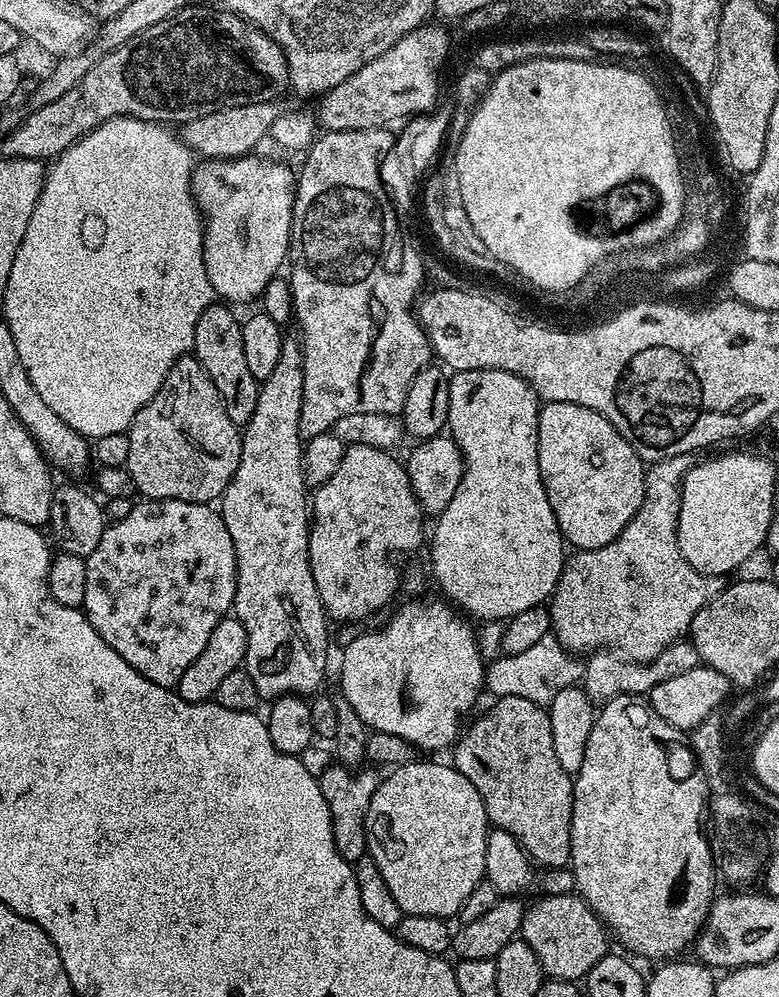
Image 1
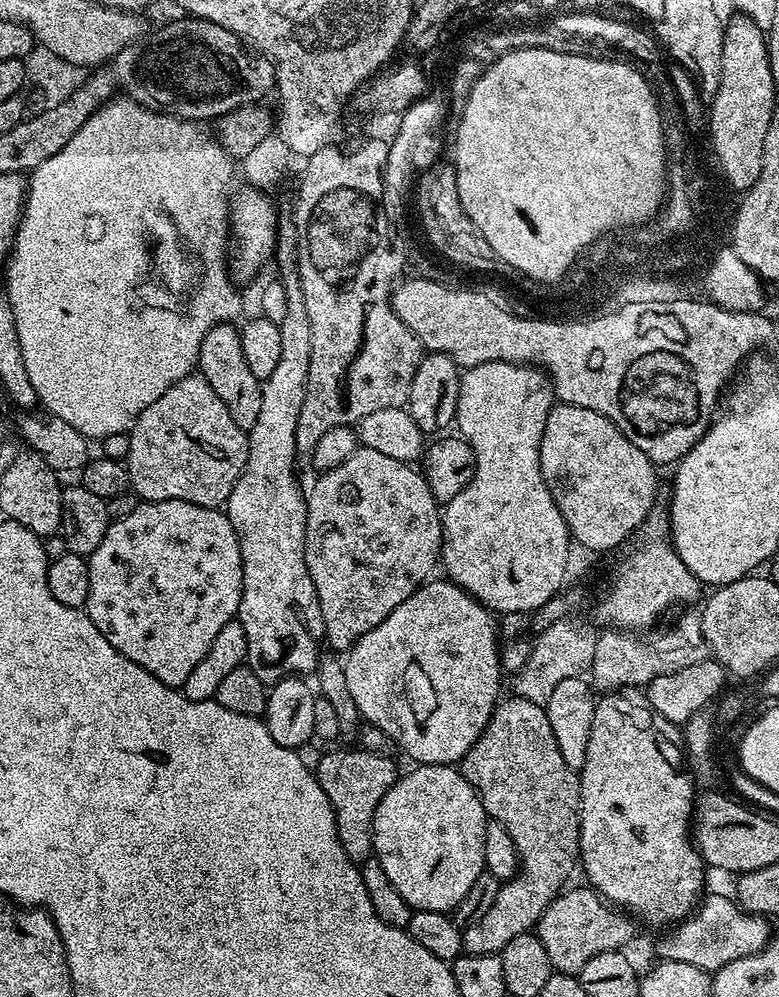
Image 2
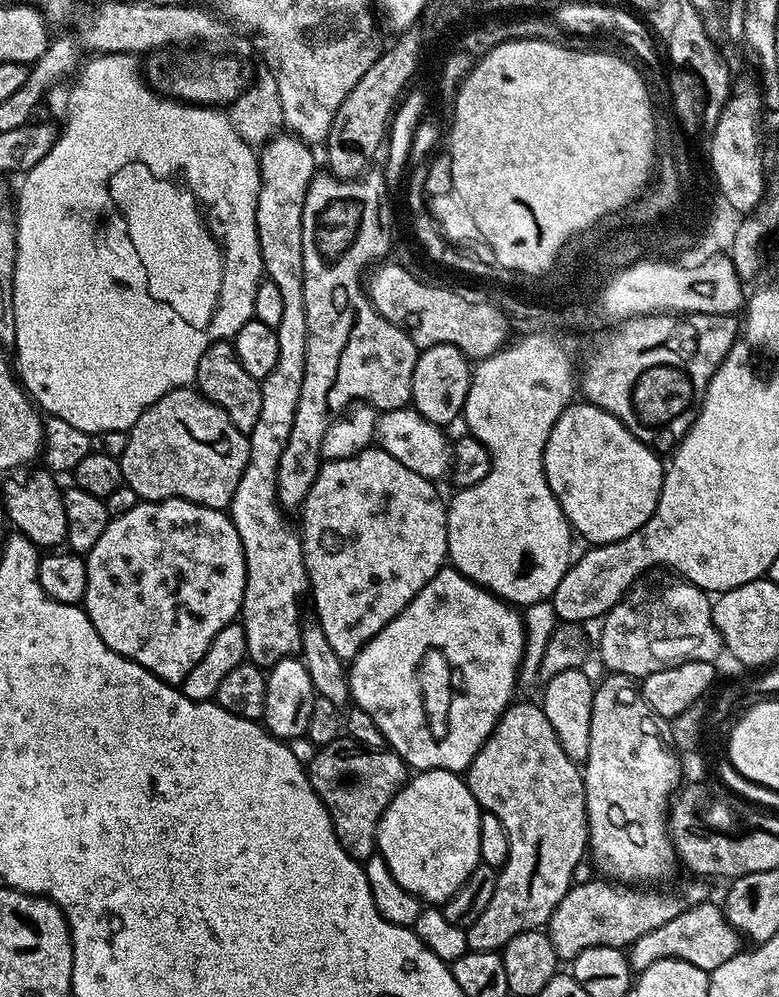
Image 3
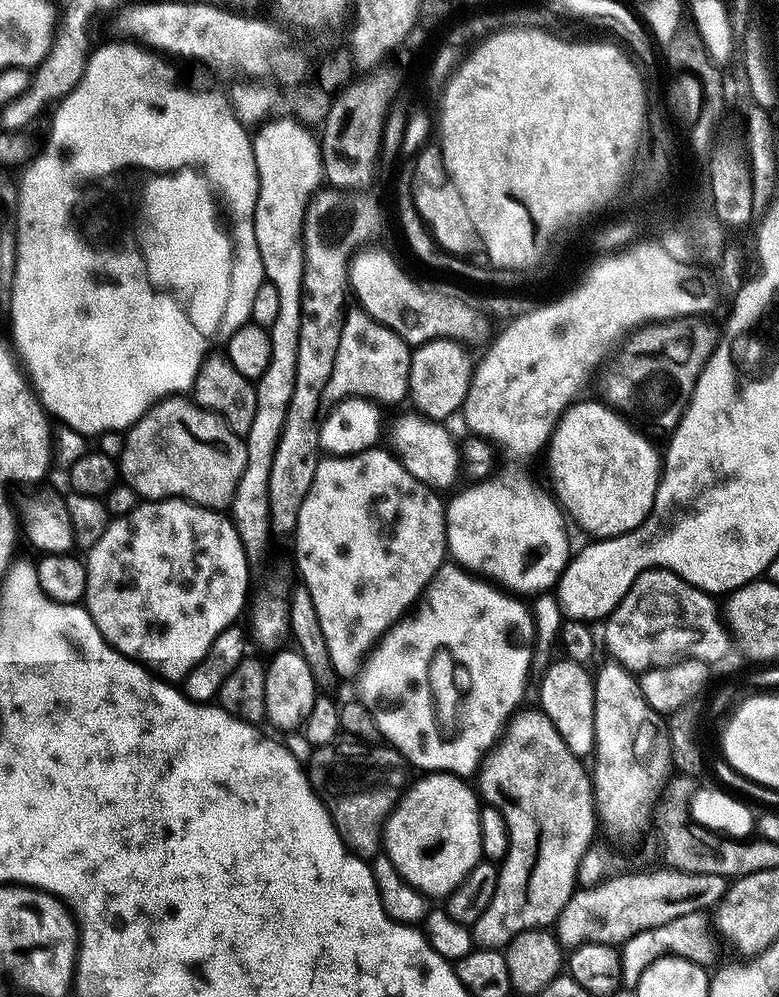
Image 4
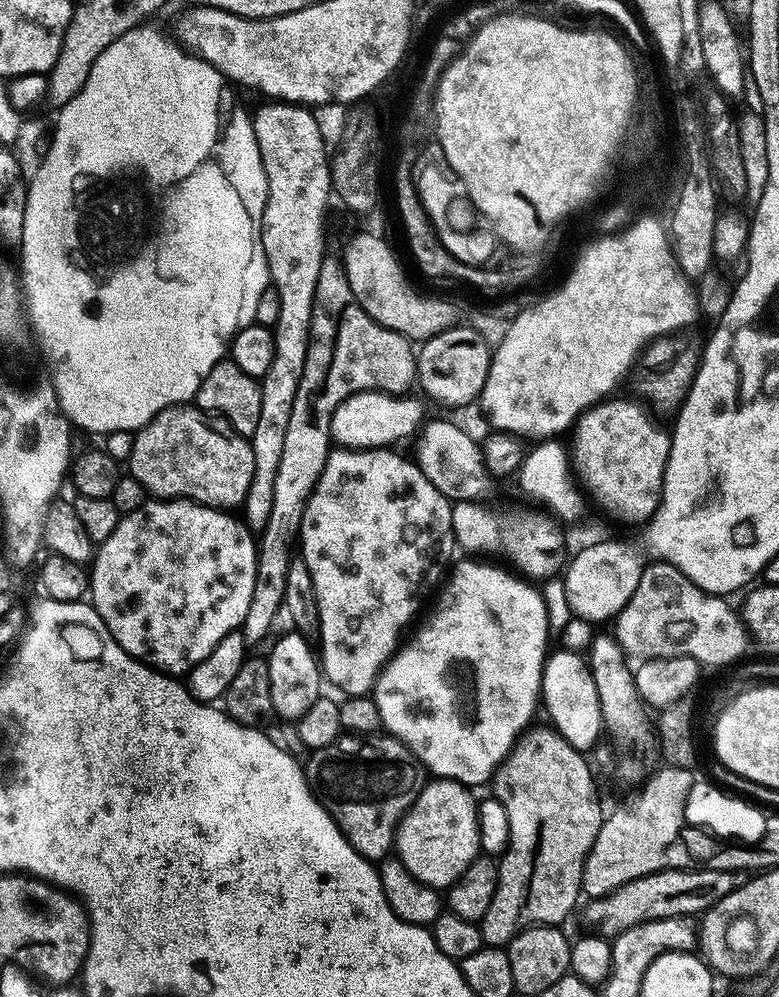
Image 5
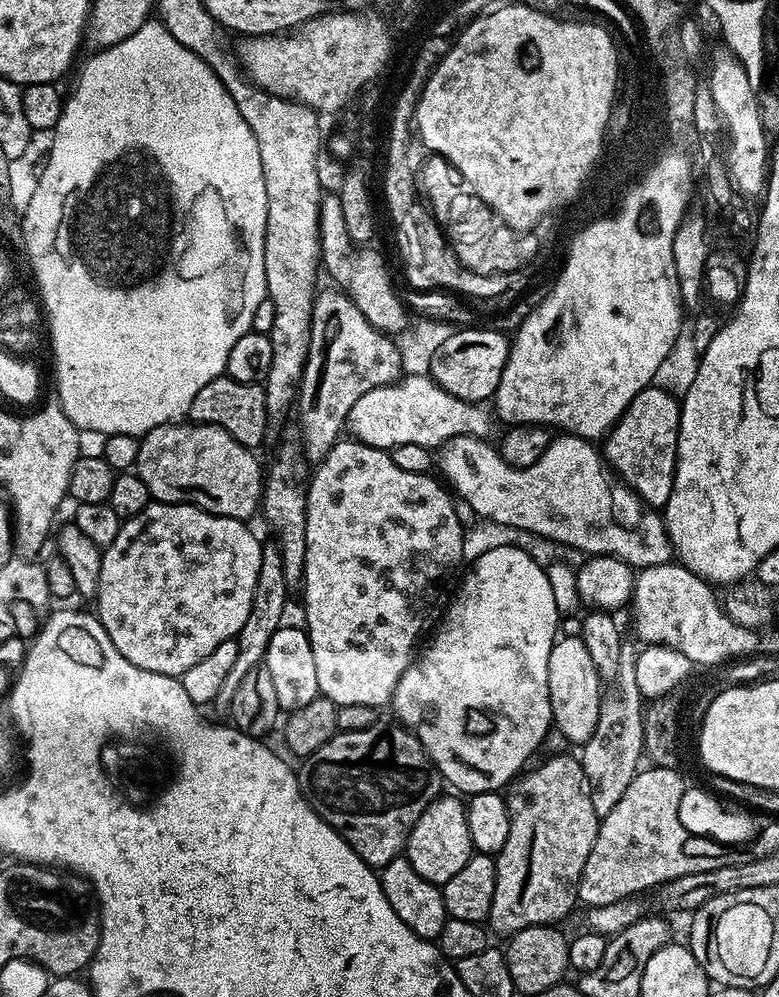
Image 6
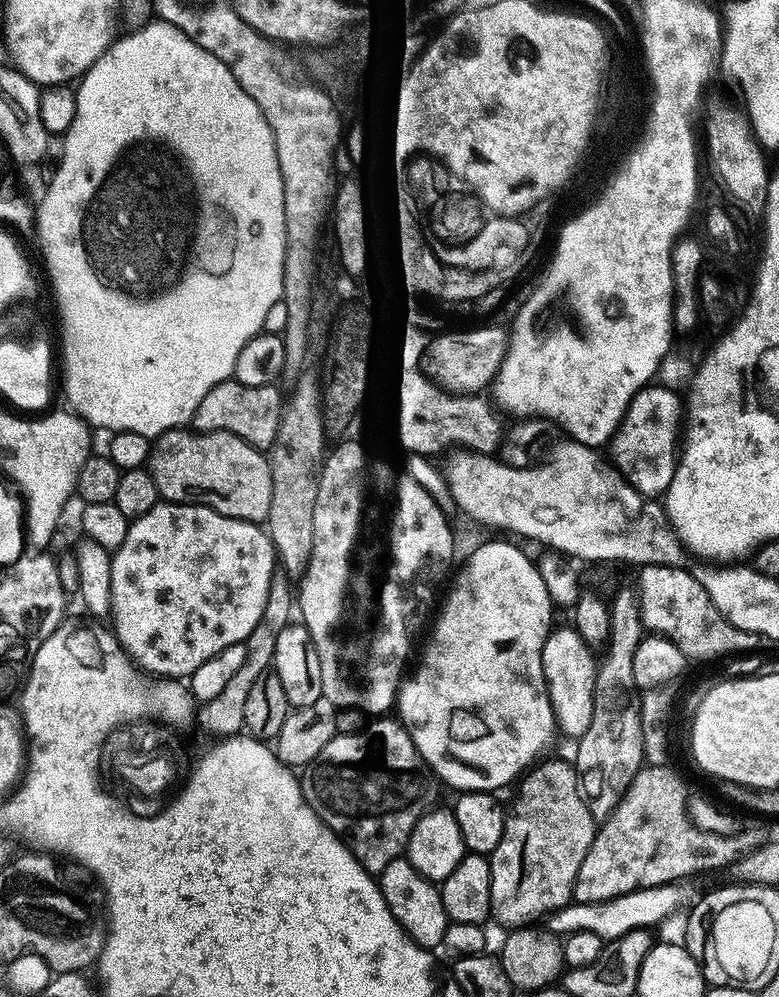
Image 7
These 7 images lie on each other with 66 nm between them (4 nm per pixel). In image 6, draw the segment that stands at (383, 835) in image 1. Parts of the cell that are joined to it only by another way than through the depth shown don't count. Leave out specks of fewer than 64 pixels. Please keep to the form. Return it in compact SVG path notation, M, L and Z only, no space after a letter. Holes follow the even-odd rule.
M441 794L429 804L428 809L420 815L418 822L410 830L406 845L406 855L414 870L418 870L422 878L437 886L442 886L447 880L454 878L454 874L458 874L458 870L462 870L462 866L466 866L466 862L474 854L465 801L452 796Z

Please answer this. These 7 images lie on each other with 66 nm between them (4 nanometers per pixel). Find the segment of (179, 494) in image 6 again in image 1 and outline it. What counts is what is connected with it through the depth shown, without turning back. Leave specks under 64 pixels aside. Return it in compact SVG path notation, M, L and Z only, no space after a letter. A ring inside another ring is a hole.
M195 355L178 357L154 398L150 398L150 402L138 410L127 433L130 438L130 458L126 467L130 478L134 478L137 493L149 500L181 500L211 505L223 496L228 483L232 481L232 475L238 470L241 429L230 422L226 406L214 382L210 382L210 374L206 374Z

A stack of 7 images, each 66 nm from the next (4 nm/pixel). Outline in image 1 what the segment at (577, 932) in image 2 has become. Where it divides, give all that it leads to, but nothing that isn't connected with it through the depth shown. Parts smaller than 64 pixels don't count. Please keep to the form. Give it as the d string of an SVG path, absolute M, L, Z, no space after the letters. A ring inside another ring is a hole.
M579 894L545 895L543 899L525 911L518 933L519 939L524 940L534 950L545 977L553 980L583 981L594 962L609 955L610 933Z

